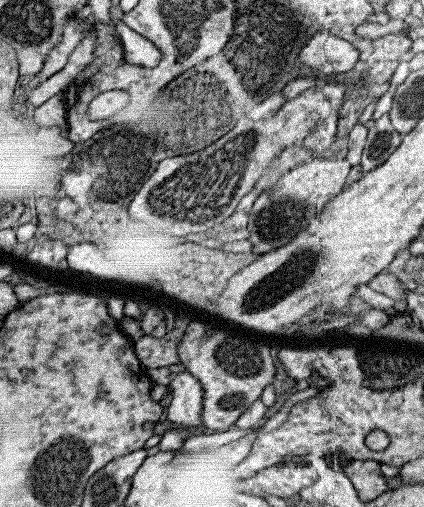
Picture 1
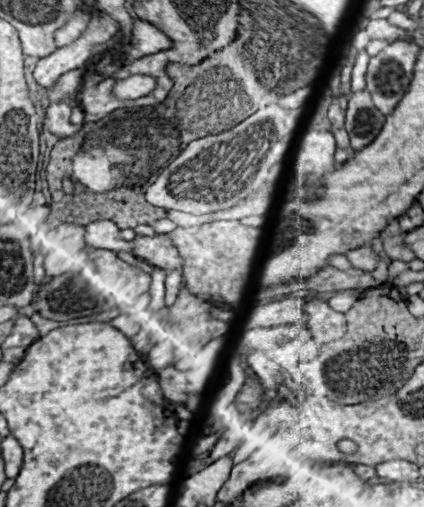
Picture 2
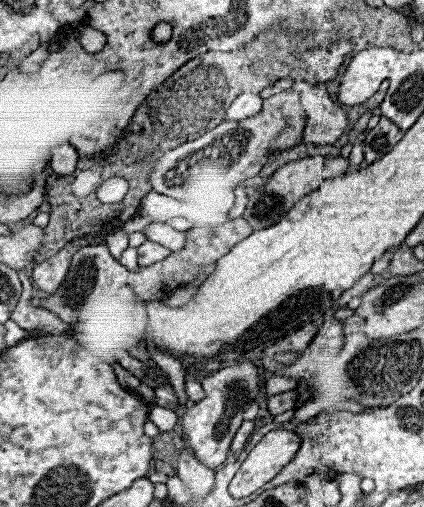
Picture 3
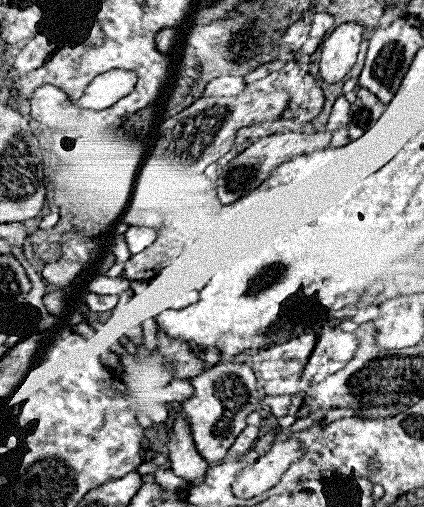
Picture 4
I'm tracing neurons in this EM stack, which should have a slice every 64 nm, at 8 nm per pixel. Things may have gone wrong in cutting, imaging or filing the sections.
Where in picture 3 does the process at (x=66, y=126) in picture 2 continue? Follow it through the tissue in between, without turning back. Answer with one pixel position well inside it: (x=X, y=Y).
(x=63, y=159)

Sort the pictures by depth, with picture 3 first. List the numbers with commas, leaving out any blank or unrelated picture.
3, 4, 1, 2

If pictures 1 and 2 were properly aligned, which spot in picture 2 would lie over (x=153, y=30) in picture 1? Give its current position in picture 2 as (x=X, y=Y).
(x=172, y=19)

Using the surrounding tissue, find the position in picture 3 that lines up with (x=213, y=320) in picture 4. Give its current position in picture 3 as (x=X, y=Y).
(x=220, y=316)

